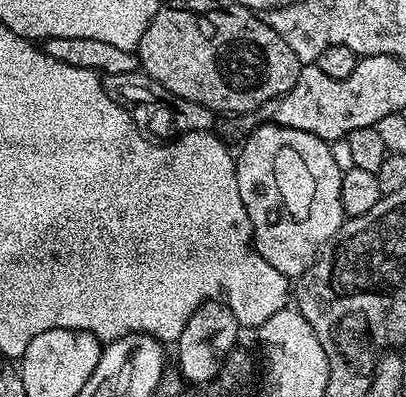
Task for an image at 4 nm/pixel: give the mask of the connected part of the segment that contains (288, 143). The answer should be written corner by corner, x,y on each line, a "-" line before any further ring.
268,123
258,124
248,134
249,137
241,145
241,154
236,154
237,186
239,199
243,199
243,207
247,207
247,215
253,228
252,245
257,253
275,267
284,277
296,279
305,273
317,254
329,244
347,218
343,211
343,203
339,199
342,170
329,150
330,142
319,139
307,131
295,131
295,127
279,127

